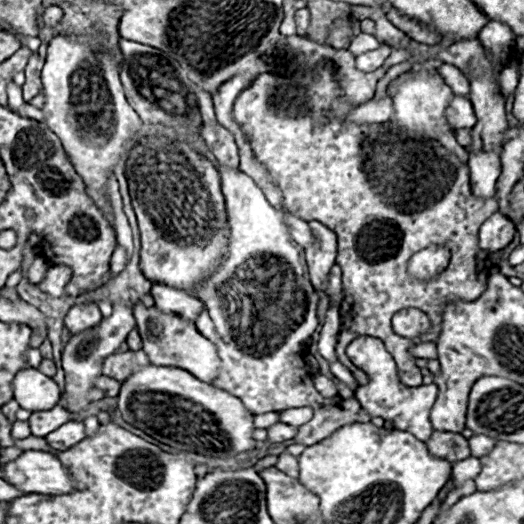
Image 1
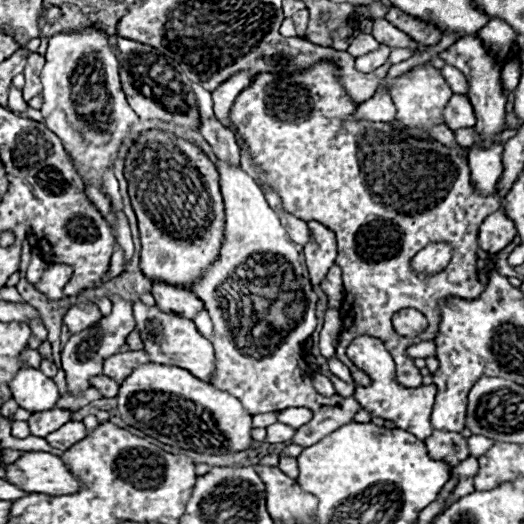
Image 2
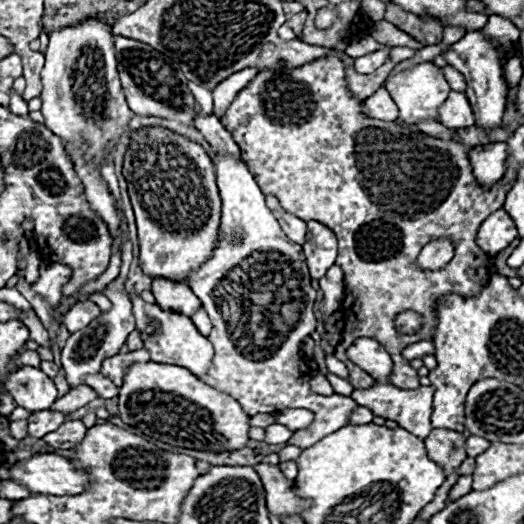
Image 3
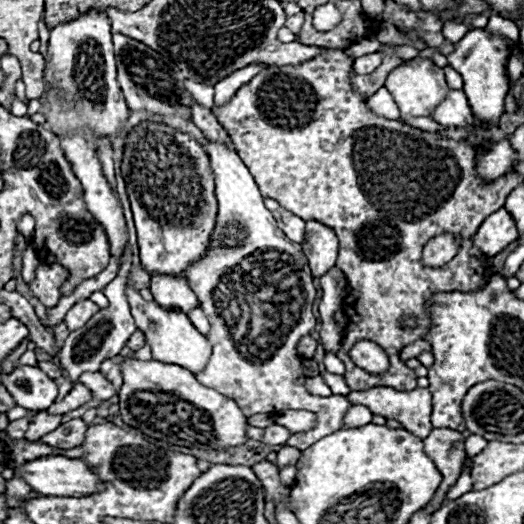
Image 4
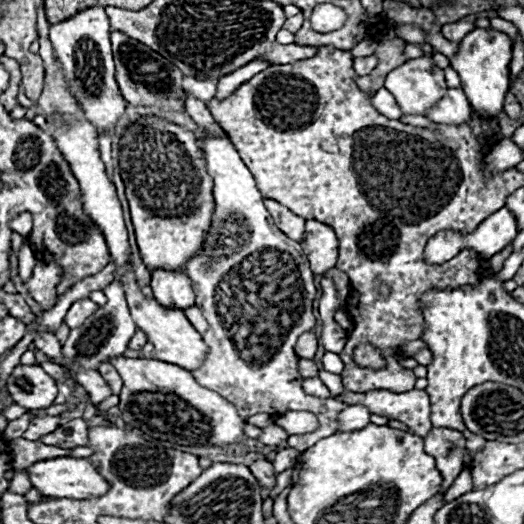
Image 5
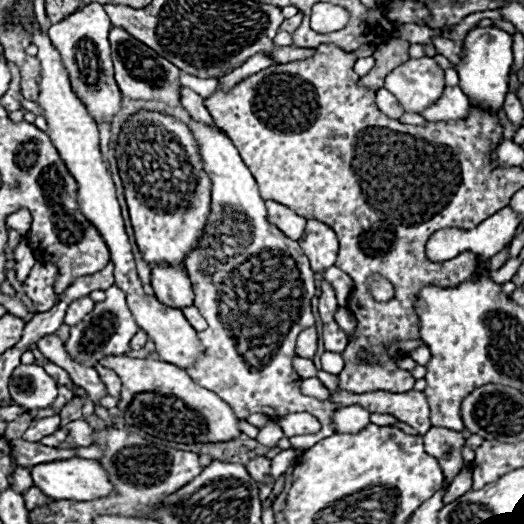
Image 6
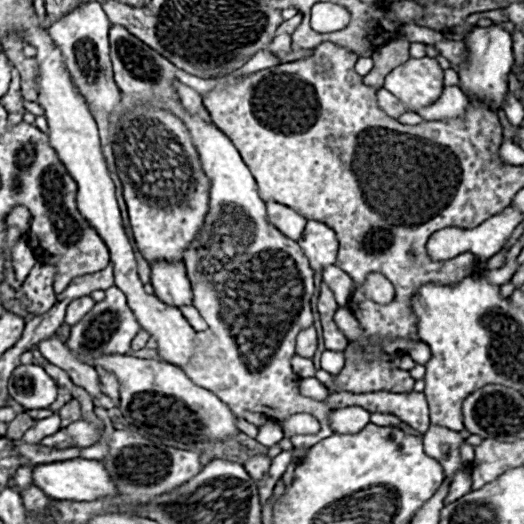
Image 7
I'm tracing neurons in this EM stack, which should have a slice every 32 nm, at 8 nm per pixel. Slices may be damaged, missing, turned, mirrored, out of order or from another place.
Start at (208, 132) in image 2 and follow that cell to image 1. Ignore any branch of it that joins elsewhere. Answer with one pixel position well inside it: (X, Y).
(222, 145)

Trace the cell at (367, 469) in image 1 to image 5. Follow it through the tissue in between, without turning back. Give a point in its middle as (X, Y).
(353, 491)

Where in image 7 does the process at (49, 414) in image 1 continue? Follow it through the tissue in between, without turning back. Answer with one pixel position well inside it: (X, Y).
(49, 427)

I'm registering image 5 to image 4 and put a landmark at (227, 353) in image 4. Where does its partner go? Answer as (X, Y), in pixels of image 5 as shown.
(227, 353)

